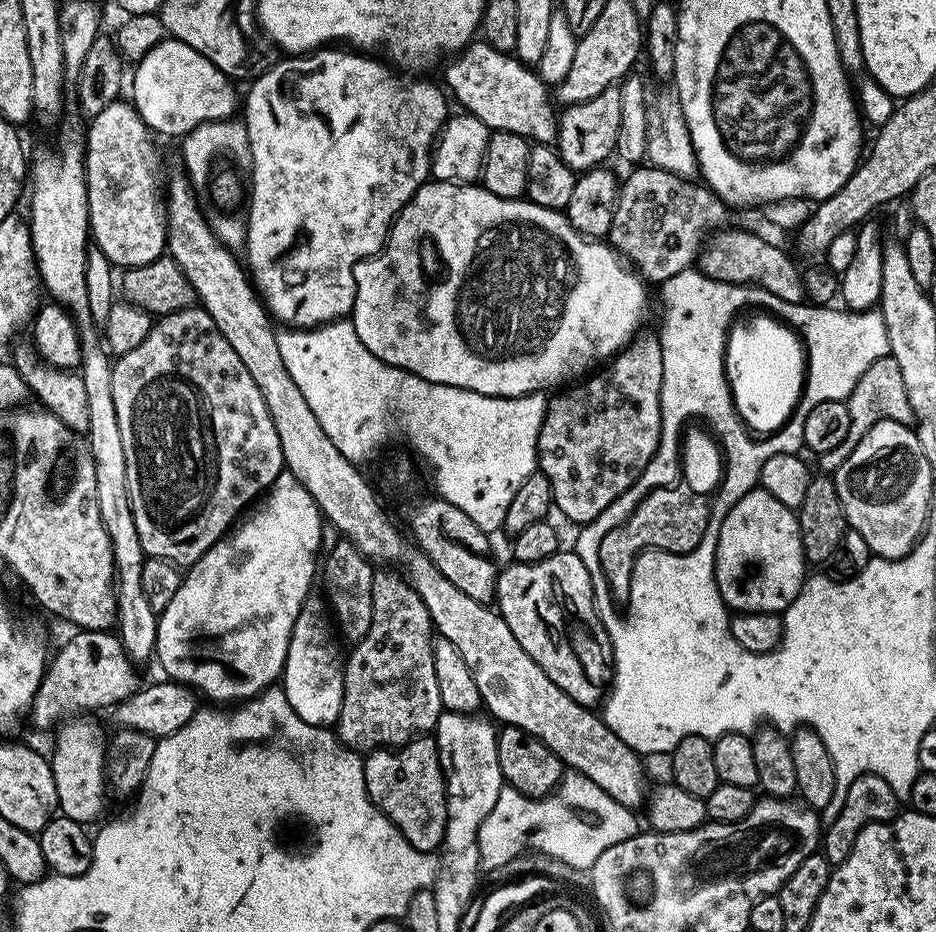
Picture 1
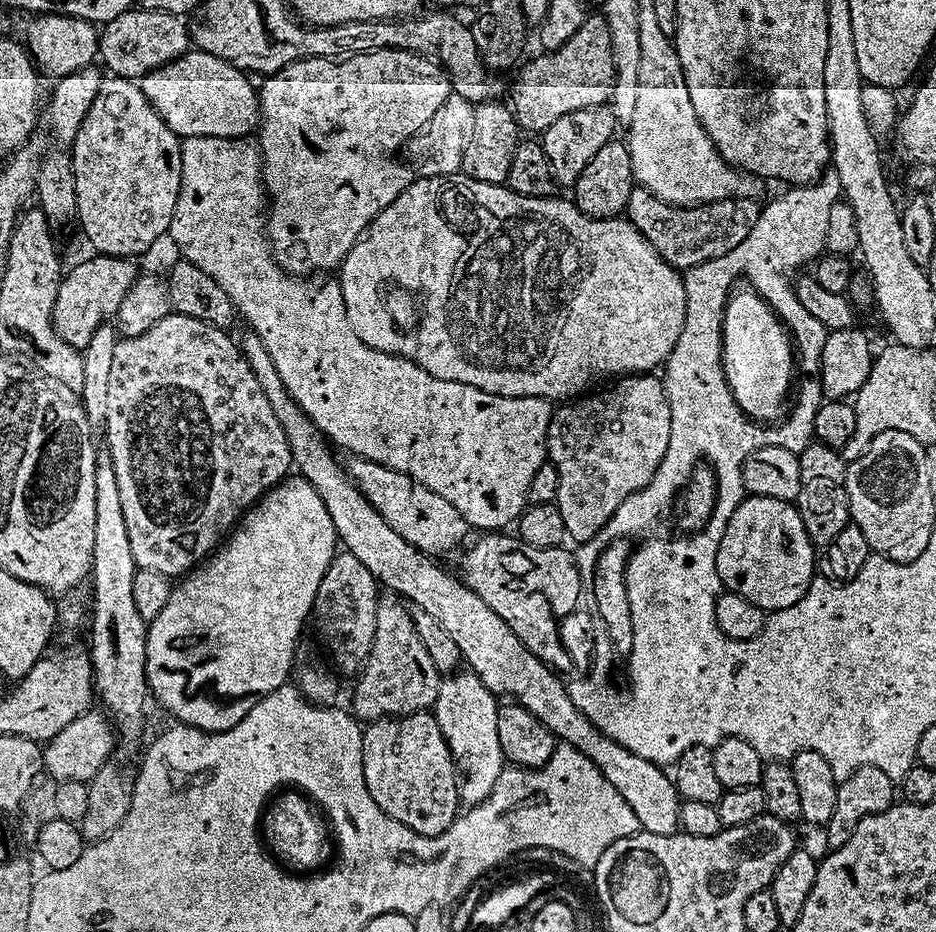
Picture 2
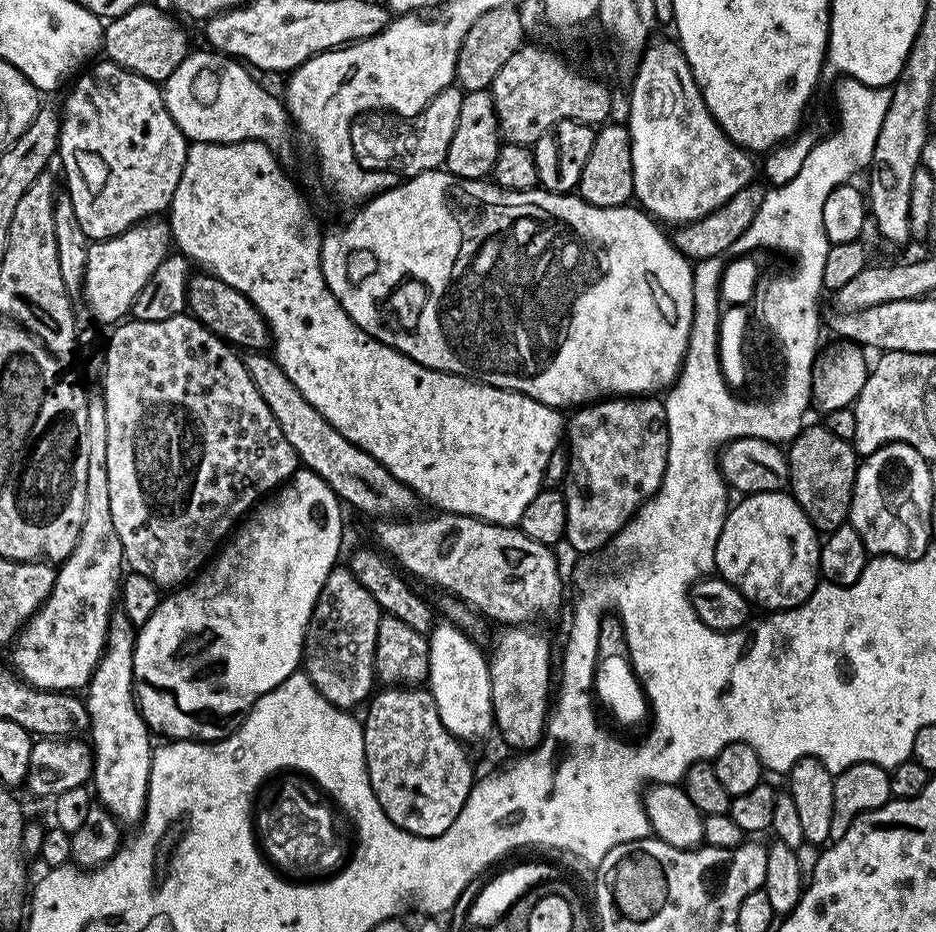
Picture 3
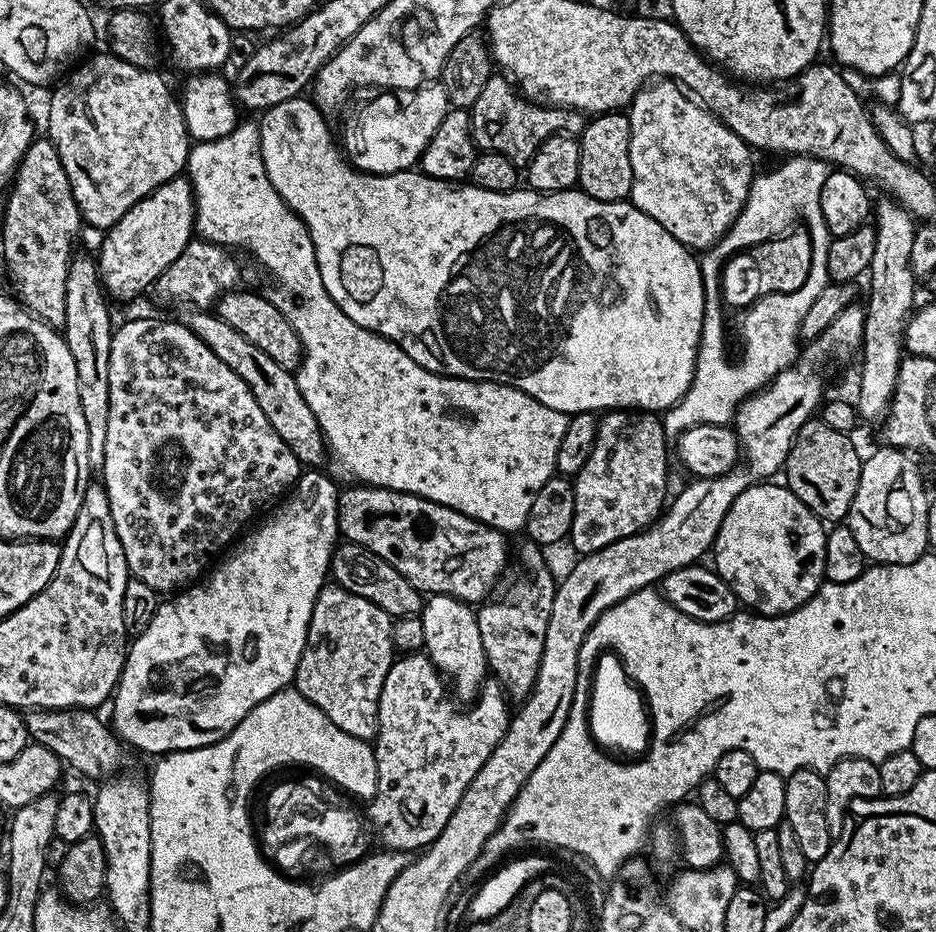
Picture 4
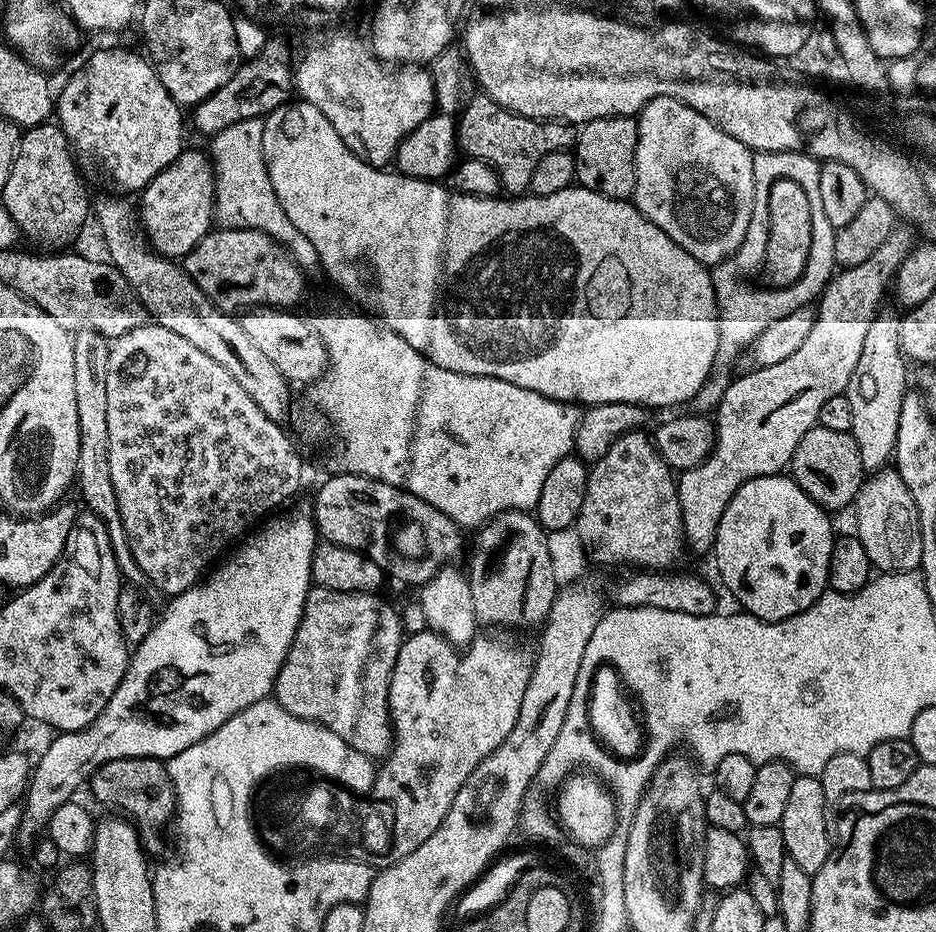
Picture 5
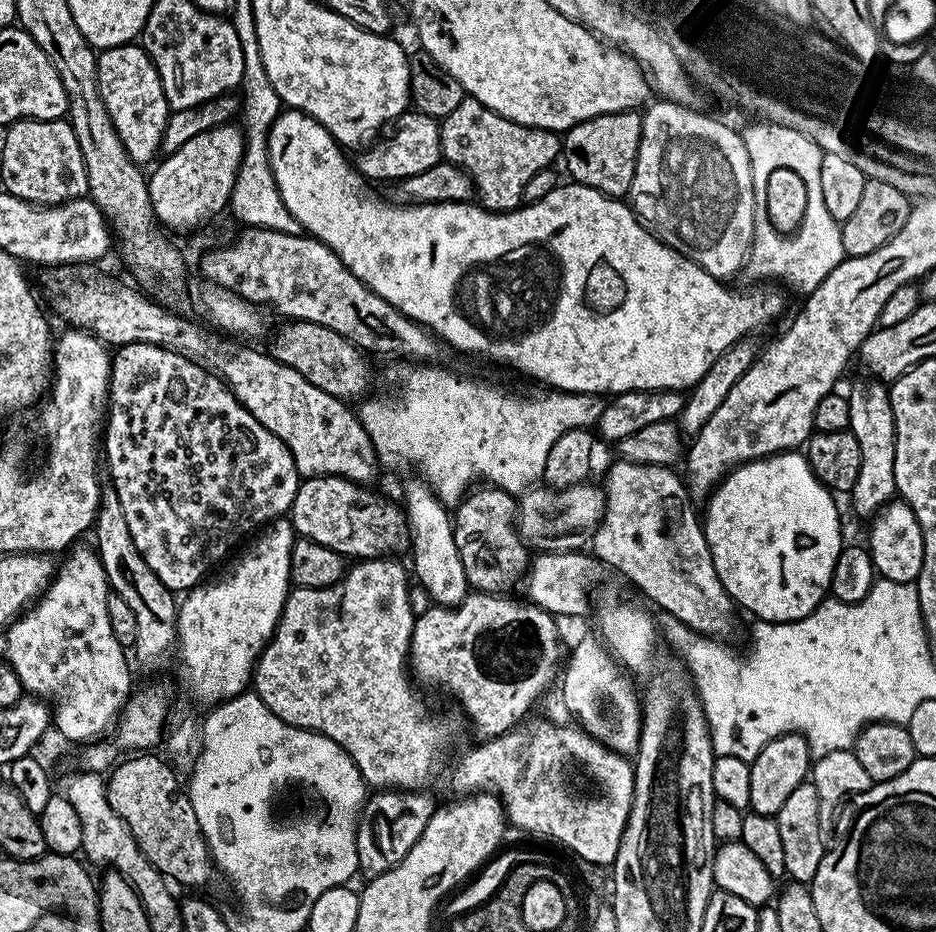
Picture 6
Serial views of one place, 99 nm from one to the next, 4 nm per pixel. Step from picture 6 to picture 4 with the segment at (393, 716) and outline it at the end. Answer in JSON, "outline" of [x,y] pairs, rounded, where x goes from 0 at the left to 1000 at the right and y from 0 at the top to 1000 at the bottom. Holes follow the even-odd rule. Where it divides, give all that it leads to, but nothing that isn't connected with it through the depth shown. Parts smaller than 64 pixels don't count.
{"outline":[[[347,629],[342,632],[335,646],[335,655],[329,673],[329,691],[323,697],[323,706],[316,716],[314,737],[323,745],[361,783],[370,783],[370,788],[378,788],[378,792],[396,795],[402,788],[404,775],[404,749],[408,745],[408,732],[412,732],[412,723],[421,707],[419,693],[420,662],[412,659],[400,646],[391,646],[391,642],[382,642],[382,637],[364,635]]]}

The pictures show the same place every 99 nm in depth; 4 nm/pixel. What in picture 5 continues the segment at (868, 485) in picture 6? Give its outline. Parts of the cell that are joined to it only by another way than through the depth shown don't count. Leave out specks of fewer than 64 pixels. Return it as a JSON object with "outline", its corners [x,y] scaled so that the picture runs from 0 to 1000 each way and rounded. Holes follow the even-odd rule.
{"outline":[[[938,337],[925,354],[925,367],[921,367],[921,381],[906,411],[905,425],[912,444],[910,469],[917,474],[917,487],[921,491],[924,508],[941,505],[944,498],[954,492],[959,470],[959,444],[964,444],[964,427],[971,420],[970,399],[966,396],[968,383],[962,374],[962,339]]]}

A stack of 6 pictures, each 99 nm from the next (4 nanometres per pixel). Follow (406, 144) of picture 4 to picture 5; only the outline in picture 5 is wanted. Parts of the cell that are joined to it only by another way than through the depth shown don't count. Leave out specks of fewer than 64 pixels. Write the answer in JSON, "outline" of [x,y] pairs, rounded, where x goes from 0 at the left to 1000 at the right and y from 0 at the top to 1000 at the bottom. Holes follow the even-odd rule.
{"outline":[[[363,34],[360,39],[350,39],[339,47],[333,47],[325,56],[325,61],[314,69],[314,94],[319,106],[331,109],[348,122],[353,135],[361,139],[361,148],[374,157],[374,161],[391,175],[401,180],[410,180],[420,175],[423,158],[455,127],[463,123],[466,116],[466,102],[460,76],[456,72],[442,69],[420,71],[405,64],[392,46],[389,47],[380,39],[372,34]]]}

